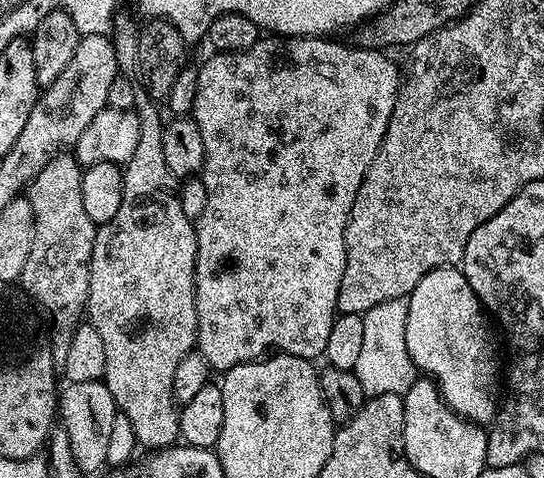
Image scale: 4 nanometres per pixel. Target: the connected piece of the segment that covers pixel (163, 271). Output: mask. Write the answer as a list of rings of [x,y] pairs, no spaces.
[[[139,86],[135,90],[134,114],[139,120],[139,137],[137,147],[133,149],[133,158],[123,168],[123,193],[121,194],[121,207],[117,210],[112,220],[98,225],[95,229],[95,241],[93,242],[93,254],[89,266],[89,294],[85,309],[86,319],[101,334],[105,345],[105,374],[103,383],[107,385],[109,394],[113,394],[115,407],[125,417],[129,418],[129,426],[133,426],[136,445],[147,447],[147,450],[167,448],[174,445],[180,439],[179,435],[179,408],[175,403],[173,394],[173,378],[177,372],[177,362],[185,358],[196,347],[195,331],[197,330],[197,312],[195,306],[195,263],[197,262],[197,234],[195,224],[189,218],[185,218],[185,210],[181,210],[181,198],[177,187],[177,178],[169,170],[165,163],[165,153],[161,147],[163,137],[164,117],[159,117],[160,105],[151,97],[146,90]]]

